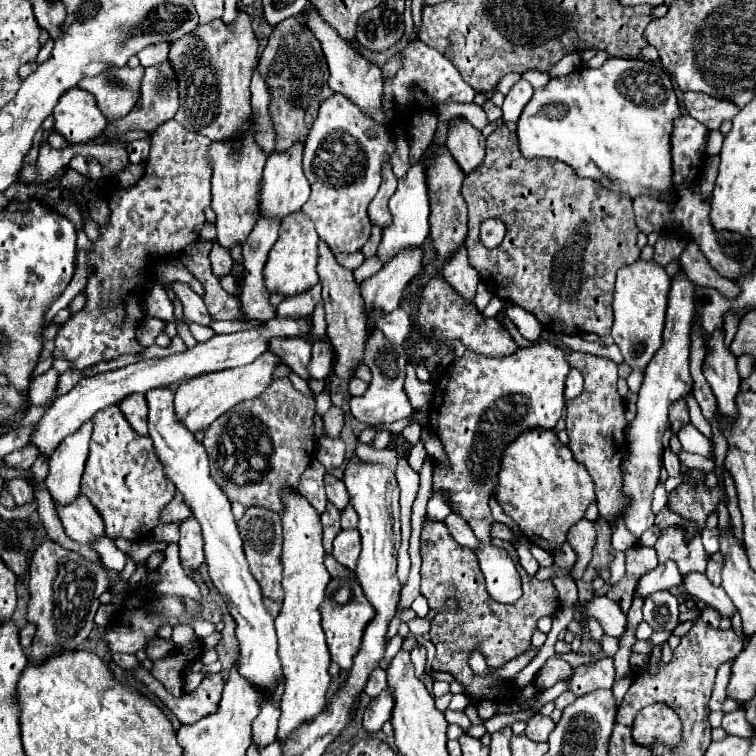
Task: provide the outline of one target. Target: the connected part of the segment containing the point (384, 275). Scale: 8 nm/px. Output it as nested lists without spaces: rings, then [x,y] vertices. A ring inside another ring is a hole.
[[[414,247],[414,251],[402,251],[398,259],[392,259],[376,275],[364,279],[360,289],[366,311],[370,313],[374,307],[382,309],[384,313],[394,311],[400,305],[408,283],[422,273],[422,257],[422,247]]]

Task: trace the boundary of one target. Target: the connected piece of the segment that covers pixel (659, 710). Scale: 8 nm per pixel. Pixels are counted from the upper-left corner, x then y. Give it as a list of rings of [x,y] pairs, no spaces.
[[[648,705],[634,719],[632,739],[636,745],[648,749],[654,745],[674,749],[682,739],[680,717],[668,705]]]

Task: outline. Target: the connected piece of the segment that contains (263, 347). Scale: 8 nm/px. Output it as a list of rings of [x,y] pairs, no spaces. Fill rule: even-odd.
[[[274,317],[266,323],[260,323],[258,327],[246,329],[246,331],[238,331],[238,333],[230,333],[230,335],[214,335],[208,343],[198,343],[194,349],[188,349],[178,355],[168,355],[164,359],[148,359],[148,361],[140,361],[140,363],[134,363],[134,365],[128,365],[128,367],[122,367],[116,371],[86,377],[74,389],[70,389],[66,395],[60,395],[52,403],[52,407],[40,419],[40,423],[32,435],[32,443],[40,449],[42,455],[50,457],[54,453],[54,449],[60,445],[60,441],[66,435],[74,433],[84,421],[92,419],[96,411],[110,407],[114,403],[120,403],[124,397],[128,397],[132,393],[146,393],[150,389],[168,387],[172,383],[180,383],[184,379],[196,377],[196,375],[248,365],[256,357],[260,357],[262,353],[268,351],[270,339],[274,339],[274,337],[292,337],[292,339],[304,337],[304,333],[310,331],[310,325],[312,325],[312,317],[306,317],[306,319]]]

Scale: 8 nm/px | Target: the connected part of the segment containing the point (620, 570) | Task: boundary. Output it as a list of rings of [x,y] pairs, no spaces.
[[[618,551],[615,553],[615,559],[610,566],[610,574],[610,579],[605,582],[605,585],[601,589],[594,590],[593,596],[606,595],[610,587],[625,575],[625,552]]]

